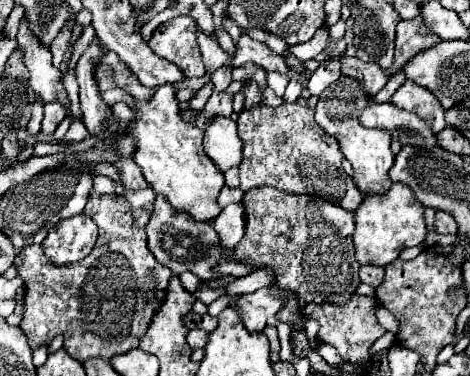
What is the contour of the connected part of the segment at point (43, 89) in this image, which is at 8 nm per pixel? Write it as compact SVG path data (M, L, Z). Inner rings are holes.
M21 20L19 34L17 34L17 50L23 52L23 62L29 70L29 84L33 92L43 98L43 102L59 102L67 116L69 112L69 96L61 82L61 72L51 64L51 54L47 48L43 48L37 38L27 28L27 22Z

